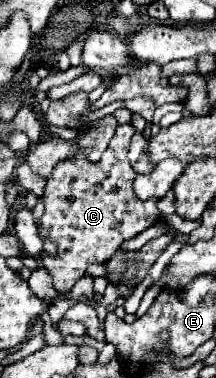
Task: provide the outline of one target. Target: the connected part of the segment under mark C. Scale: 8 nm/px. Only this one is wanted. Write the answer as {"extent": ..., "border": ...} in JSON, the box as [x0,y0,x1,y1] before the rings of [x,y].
{"extent":[38,123,162,293],"border":[[[130,123],[118,125],[98,163],[92,163],[84,157],[84,151],[78,149],[74,157],[58,161],[46,181],[42,195],[44,215],[38,223],[38,235],[54,241],[58,245],[58,253],[48,255],[42,251],[38,261],[48,269],[54,289],[60,293],[70,291],[70,287],[86,273],[88,265],[108,261],[124,239],[138,235],[162,219],[158,211],[160,199],[150,197],[148,201],[142,201],[132,189],[138,173],[132,169],[126,155],[134,133],[136,131]]]}

